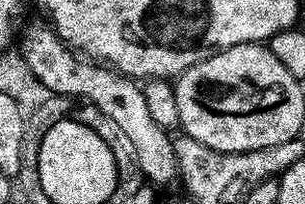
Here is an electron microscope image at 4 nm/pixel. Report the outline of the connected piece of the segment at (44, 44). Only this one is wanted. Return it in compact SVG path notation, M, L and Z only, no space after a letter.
M50 26L33 29L23 40L21 55L27 68L51 94L56 97L80 96L80 101L95 104L101 113L113 118L130 137L138 155L140 170L152 185L171 184L174 180L176 183L180 179L179 159L175 153L172 133L157 126L157 121L149 115L149 105L145 102L142 87L132 77L124 76L122 72L116 72L110 66L100 66L76 54Z

